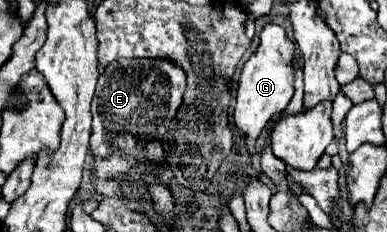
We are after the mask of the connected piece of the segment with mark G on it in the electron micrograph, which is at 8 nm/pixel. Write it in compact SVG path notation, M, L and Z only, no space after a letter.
M268 22L260 32L260 44L256 52L248 58L242 68L238 92L236 92L236 108L234 108L234 124L238 130L246 134L248 150L254 152L254 140L260 136L262 128L268 120L284 110L294 94L294 52L296 44L286 36L286 30L280 24Z

